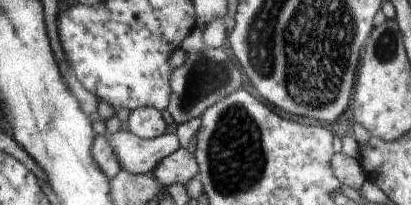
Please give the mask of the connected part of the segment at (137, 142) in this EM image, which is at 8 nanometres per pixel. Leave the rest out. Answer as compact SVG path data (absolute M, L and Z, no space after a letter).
M121 129L114 133L112 145L122 169L142 176L150 175L160 161L181 147L176 133L164 133L160 137L147 140L136 137L130 130Z

